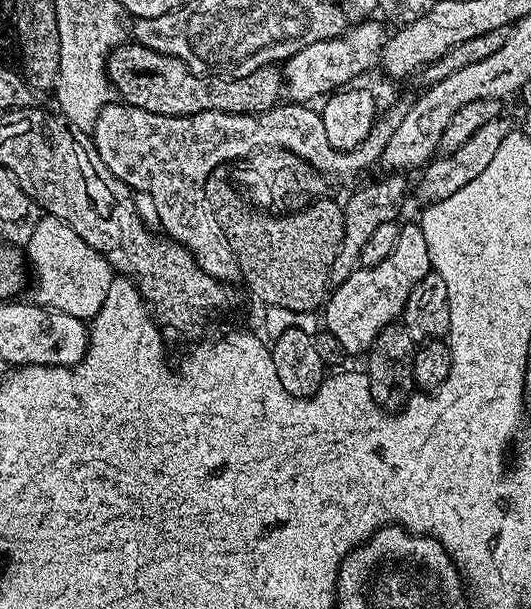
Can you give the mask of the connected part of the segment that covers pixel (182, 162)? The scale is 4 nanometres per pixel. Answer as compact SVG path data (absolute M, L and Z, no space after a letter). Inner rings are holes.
M112 101L101 109L96 119L93 146L113 177L130 187L132 192L153 197L153 205L157 205L158 226L163 226L162 234L186 247L205 273L231 285L234 279L240 278L239 263L205 197L205 181L220 170L218 167L230 159L254 156L264 149L278 149L292 151L298 159L320 173L336 171L339 175L351 175L370 163L378 164L382 160L385 145L389 145L389 137L393 137L393 129L405 121L405 113L409 113L411 103L395 103L384 115L382 112L365 141L361 141L361 145L353 151L334 151L331 148L323 116L313 108L283 101L258 115L206 111L173 117Z

